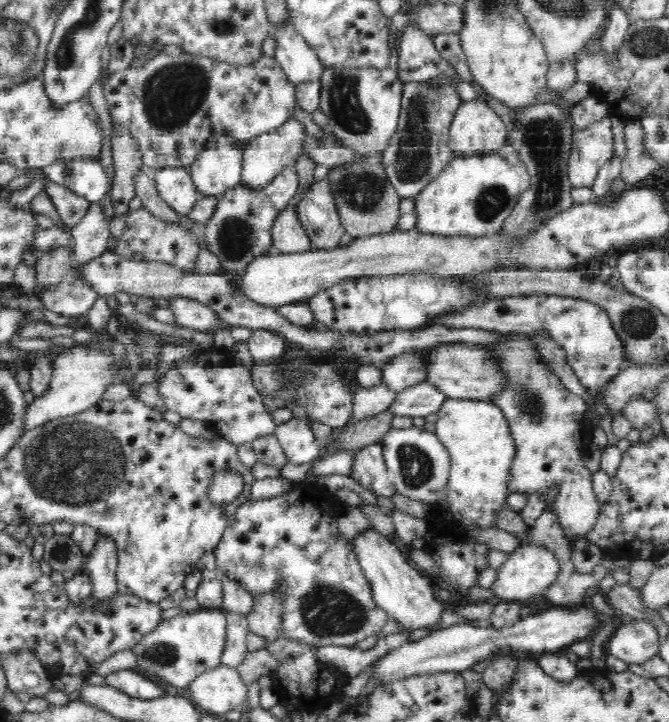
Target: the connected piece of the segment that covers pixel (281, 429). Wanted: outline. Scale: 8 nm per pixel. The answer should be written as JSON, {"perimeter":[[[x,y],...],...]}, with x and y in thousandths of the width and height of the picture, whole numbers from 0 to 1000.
{"perimeter":[[[436,578],[428,587],[414,590],[410,602],[436,645],[471,640],[478,629],[481,612],[469,604],[459,579]]]}

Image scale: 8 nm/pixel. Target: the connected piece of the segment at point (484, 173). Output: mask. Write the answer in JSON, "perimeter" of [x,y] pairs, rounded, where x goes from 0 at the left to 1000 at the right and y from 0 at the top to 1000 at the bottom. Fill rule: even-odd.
{"perimeter":[[[759,198],[729,215],[680,215],[661,238],[617,274],[622,287],[620,317],[661,327],[723,327],[743,323],[762,302],[776,271],[792,258],[792,242],[771,206]]]}

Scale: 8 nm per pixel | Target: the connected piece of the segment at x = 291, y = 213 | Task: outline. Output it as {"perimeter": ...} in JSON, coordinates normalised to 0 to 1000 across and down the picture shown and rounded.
{"perimeter":[[[463,252],[448,255],[445,266],[439,269],[436,277],[419,292],[416,302],[410,305],[405,316],[407,345],[419,352],[457,349],[466,346],[462,327],[457,324],[451,309],[444,299],[442,283],[448,280],[448,271],[460,263]]]}

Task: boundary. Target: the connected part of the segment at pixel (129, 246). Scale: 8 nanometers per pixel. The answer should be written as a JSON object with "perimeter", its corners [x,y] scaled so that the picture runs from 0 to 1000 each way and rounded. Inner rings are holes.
{"perimeter":[[[212,285],[191,296],[188,313],[169,346],[194,360],[251,364],[278,378],[287,378],[297,346],[293,331],[287,319],[271,310],[257,312],[244,307]]]}

